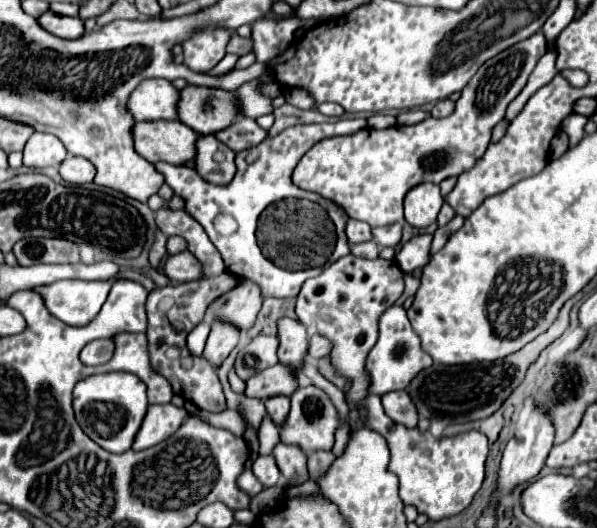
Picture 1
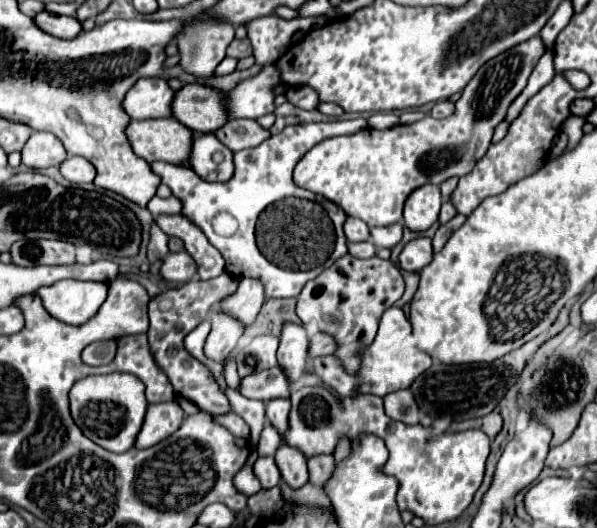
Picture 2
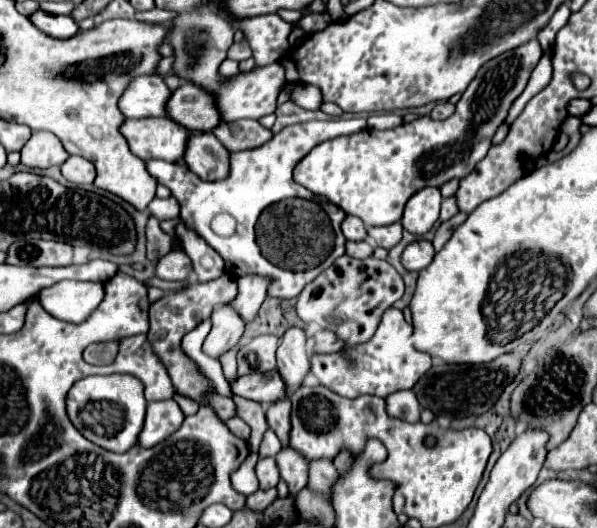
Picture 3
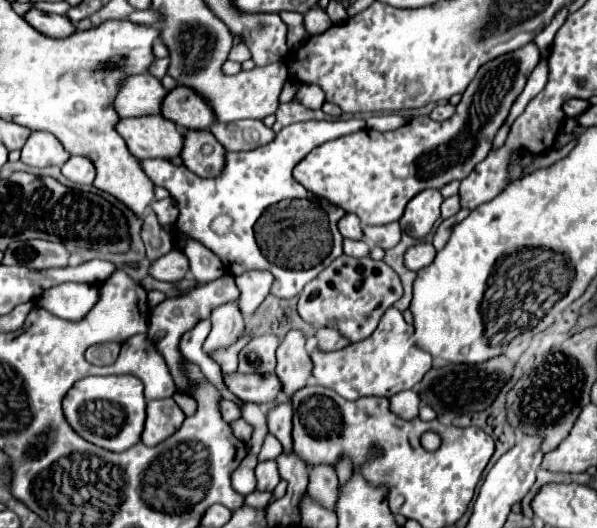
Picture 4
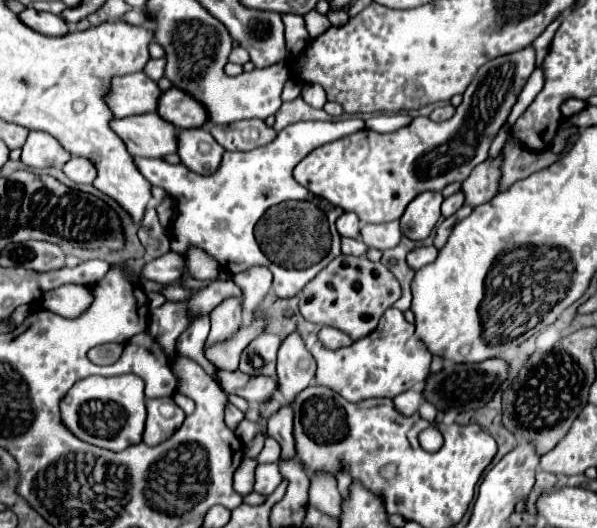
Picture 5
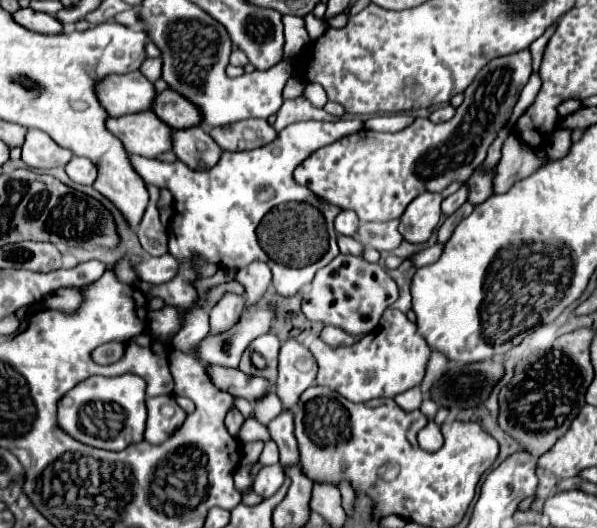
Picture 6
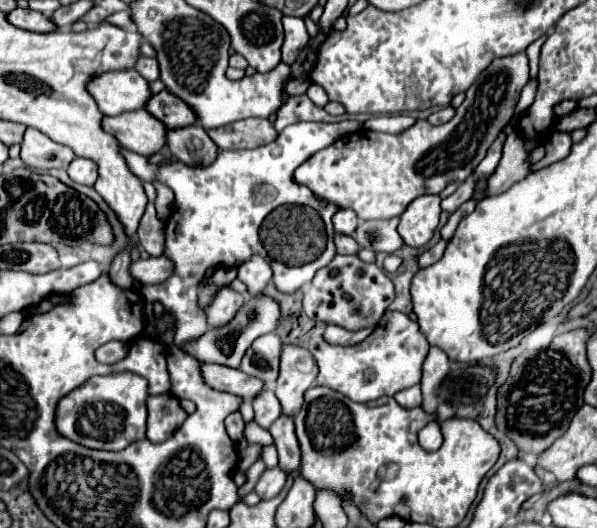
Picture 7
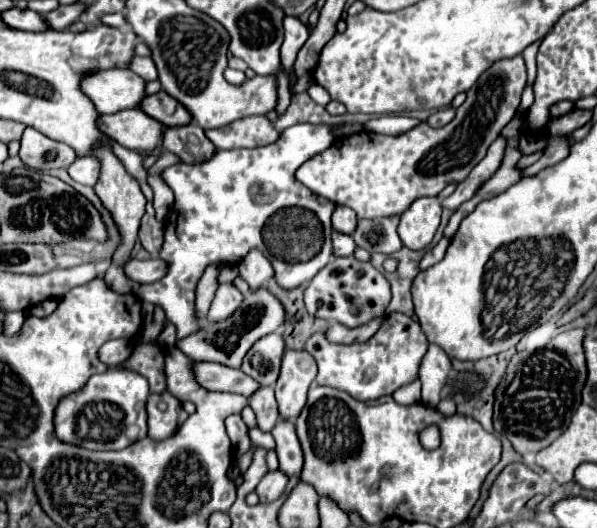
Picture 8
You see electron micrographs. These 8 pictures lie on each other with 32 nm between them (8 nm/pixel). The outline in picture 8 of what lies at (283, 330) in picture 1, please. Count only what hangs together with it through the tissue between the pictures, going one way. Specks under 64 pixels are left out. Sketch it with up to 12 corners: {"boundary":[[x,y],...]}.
{"boundary":[[286,348],[276,400],[280,418],[294,420],[316,378],[306,350]]}

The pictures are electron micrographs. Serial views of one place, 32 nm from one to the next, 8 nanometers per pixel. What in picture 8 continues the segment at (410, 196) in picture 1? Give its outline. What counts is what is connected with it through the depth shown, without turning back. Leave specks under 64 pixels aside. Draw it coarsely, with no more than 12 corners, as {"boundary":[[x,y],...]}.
{"boundary":[[424,196],[400,216],[398,234],[410,250],[426,248],[442,206]]}

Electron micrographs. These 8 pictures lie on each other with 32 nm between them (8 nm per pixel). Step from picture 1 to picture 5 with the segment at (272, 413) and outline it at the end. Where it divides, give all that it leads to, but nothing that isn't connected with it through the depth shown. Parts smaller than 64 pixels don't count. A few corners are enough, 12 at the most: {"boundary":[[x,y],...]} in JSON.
{"boundary":[[284,404],[268,422],[268,436],[282,446],[284,458],[294,458],[292,408]]}

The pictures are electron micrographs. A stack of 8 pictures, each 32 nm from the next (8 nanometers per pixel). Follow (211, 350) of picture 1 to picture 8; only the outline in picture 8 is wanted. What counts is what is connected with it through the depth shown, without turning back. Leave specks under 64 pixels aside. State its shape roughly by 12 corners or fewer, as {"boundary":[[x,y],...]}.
{"boundary":[[220,284],[206,320],[228,320],[240,308],[242,294]]}

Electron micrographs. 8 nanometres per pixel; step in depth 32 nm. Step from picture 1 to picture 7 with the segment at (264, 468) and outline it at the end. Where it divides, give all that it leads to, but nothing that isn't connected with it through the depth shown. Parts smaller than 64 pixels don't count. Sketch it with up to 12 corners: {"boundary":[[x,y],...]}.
{"boundary":[[280,466],[266,468],[254,492],[262,500],[274,498],[286,482]]}

